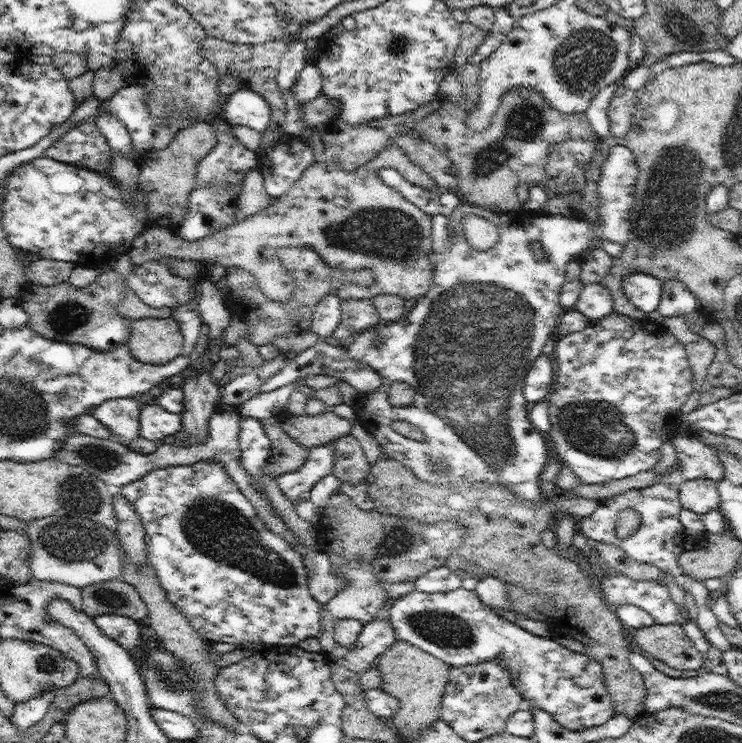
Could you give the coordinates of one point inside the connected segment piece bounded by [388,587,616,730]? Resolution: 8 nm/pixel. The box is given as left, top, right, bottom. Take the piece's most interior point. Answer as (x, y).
(456, 627)

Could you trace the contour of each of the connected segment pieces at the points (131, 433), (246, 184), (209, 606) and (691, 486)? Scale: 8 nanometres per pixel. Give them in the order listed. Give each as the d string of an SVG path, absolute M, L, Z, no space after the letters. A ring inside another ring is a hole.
M111 398L93 406L88 413L101 420L111 432L112 439L128 445L139 436L139 416L142 404L130 398Z
M250 169L243 178L243 186L240 197L238 197L238 211L236 211L235 223L259 213L272 204L272 197L267 194L259 170Z
M202 459L192 461L186 466L165 466L159 469L150 469L142 478L119 488L121 495L132 504L140 517L144 532L150 565L156 569L158 581L166 592L167 599L190 622L192 628L209 642L225 642L233 645L252 646L262 642L266 645L298 645L300 640L317 638L322 629L321 605L311 596L308 587L308 572L303 557L296 552L282 536L274 534L266 523L259 517L255 506L239 489L233 478L226 472L225 464L218 459Z
M709 478L685 480L678 487L679 499L683 508L696 514L706 514L719 508L718 483Z

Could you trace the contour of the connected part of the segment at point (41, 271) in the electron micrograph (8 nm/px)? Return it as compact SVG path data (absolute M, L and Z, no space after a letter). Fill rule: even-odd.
M38 259L25 270L29 284L54 286L69 280L69 276L78 264L52 259Z

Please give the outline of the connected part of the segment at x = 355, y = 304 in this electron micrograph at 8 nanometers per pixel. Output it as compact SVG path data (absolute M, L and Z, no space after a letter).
M341 299L341 321L331 340L338 344L346 344L353 336L379 322L379 314L372 299Z

